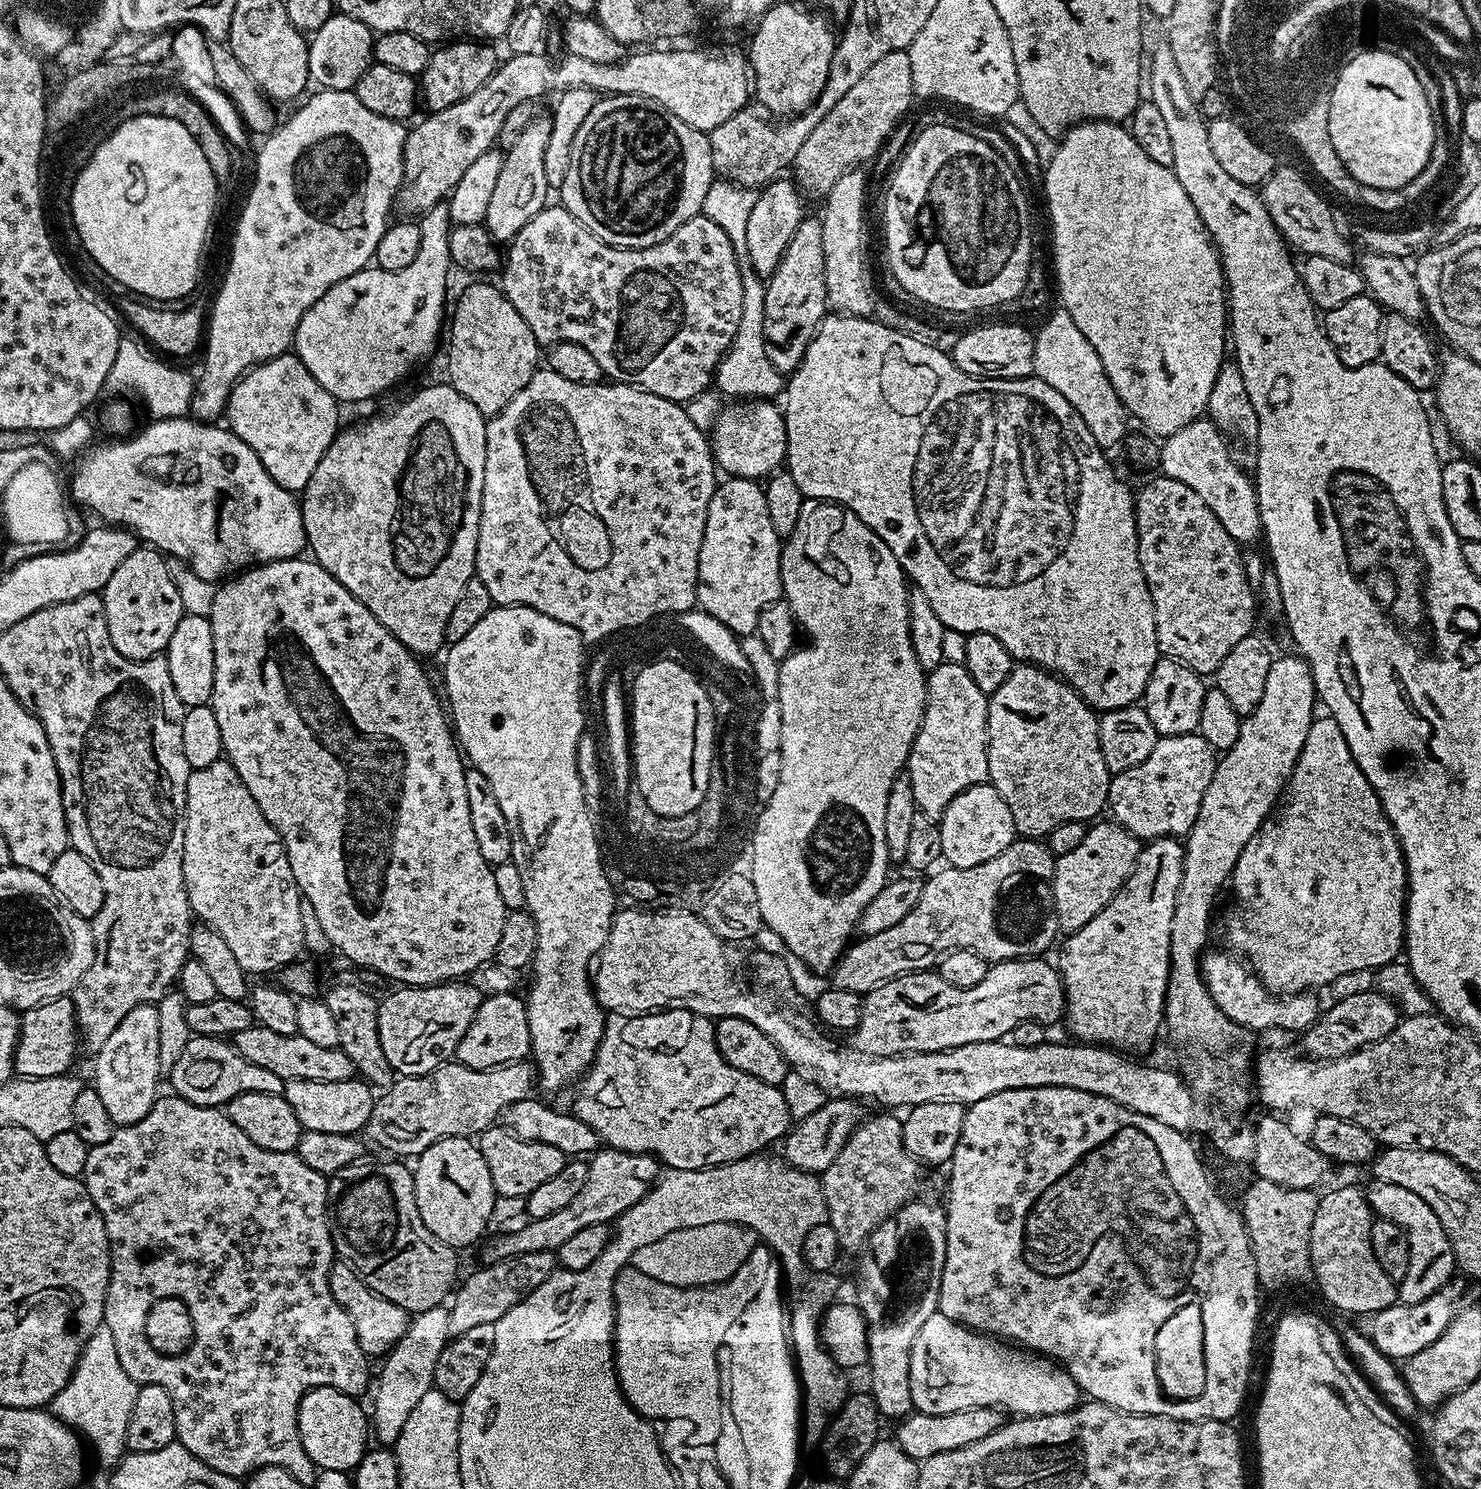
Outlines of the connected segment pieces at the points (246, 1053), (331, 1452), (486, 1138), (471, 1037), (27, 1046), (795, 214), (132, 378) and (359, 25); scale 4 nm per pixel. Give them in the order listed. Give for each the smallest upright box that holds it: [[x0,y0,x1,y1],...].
[[234,1026,357,1082],[298,1386,370,1473],[478,1126,566,1196],[455,991,532,1070],[14,995,78,1079],[746,178,805,277],[104,338,194,420],[308,14,374,92]]

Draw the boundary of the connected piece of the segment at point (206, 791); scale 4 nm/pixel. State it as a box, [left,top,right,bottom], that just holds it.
[182,758,305,974]

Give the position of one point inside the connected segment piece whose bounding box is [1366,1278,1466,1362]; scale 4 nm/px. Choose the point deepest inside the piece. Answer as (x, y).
(1398, 1332)

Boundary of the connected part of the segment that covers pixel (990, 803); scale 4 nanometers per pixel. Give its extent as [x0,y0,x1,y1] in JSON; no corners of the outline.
[938,782,1018,868]

